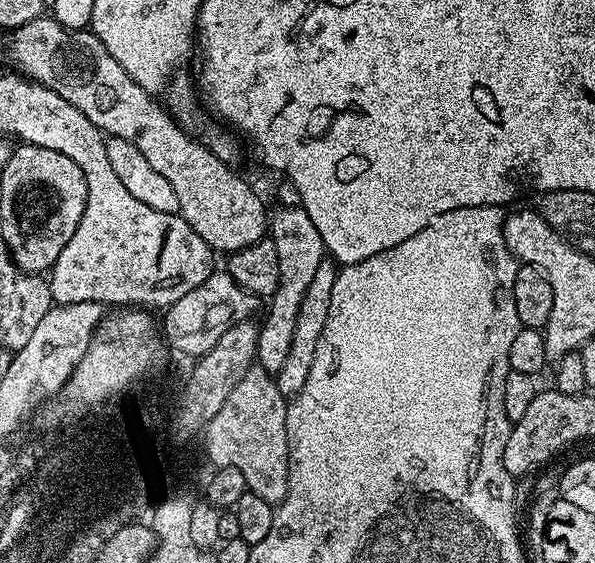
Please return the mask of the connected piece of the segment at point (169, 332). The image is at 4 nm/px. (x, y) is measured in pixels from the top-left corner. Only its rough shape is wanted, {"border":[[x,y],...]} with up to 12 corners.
{"border":[[215,270],[165,310],[167,346],[197,359],[259,298]]}

